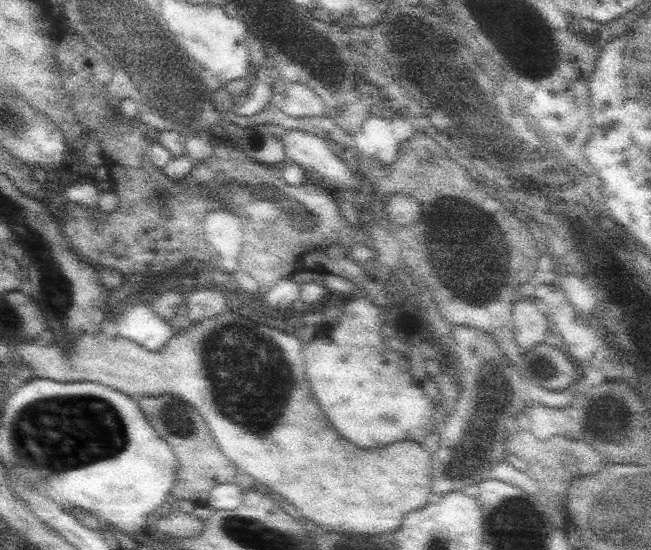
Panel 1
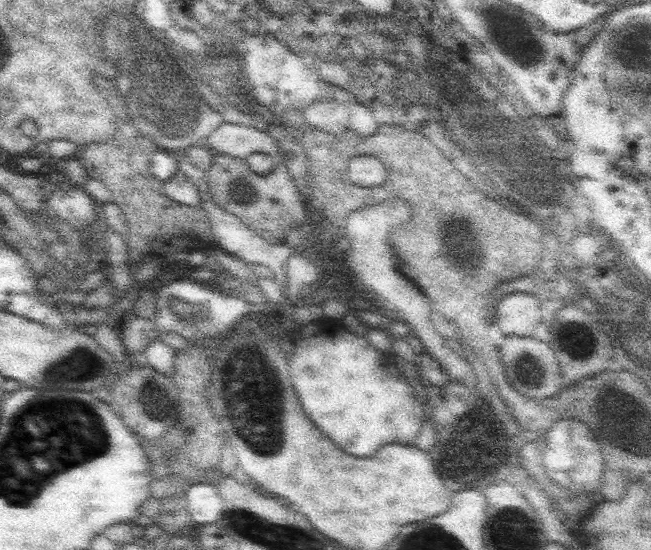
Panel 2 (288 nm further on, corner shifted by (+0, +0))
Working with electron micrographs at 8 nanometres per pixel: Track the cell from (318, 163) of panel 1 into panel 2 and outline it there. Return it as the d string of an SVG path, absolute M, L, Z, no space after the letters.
M223 122L207 136L207 146L215 150L215 154L241 160L247 160L251 154L269 154L271 158L279 156L279 146L275 140L261 130L255 130L251 124Z

